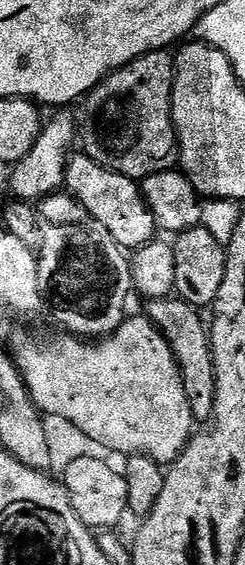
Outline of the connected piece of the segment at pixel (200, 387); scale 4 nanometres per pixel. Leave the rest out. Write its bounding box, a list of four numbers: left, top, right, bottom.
[144,297,217,420]

